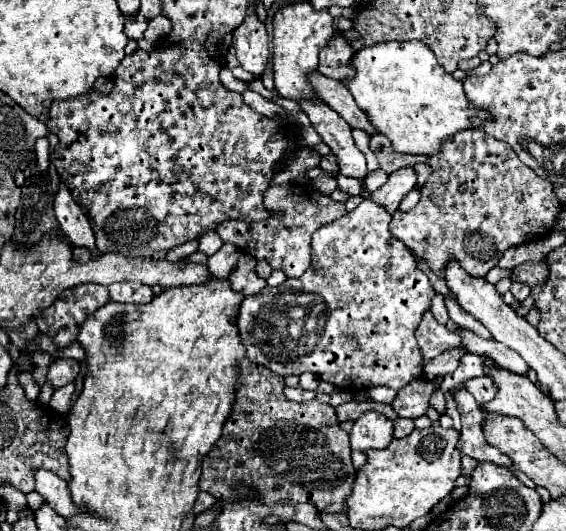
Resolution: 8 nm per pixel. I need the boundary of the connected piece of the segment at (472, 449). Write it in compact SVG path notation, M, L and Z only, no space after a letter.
M458 390L454 394L454 402L458 406L458 412L462 416L462 434L458 440L458 450L462 452L462 456L480 460L480 462L492 462L496 466L504 466L504 468L514 468L514 462L502 454L500 450L496 450L494 446L490 446L484 438L484 416L480 412L480 404L474 400L474 396L468 390Z

